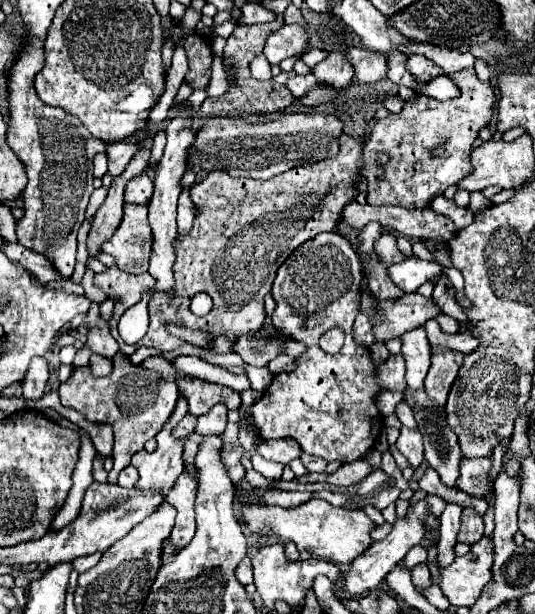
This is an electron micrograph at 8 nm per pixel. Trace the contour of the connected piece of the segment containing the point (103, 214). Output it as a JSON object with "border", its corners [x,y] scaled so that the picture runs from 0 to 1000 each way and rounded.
{"border":[[[275,223],[260,236],[267,239],[264,252],[256,252],[256,259],[249,259],[249,265],[241,265],[241,272],[222,288],[211,292],[204,318],[200,318],[196,331],[185,337],[185,344],[181,344],[178,357],[174,357],[174,366],[170,366],[170,376],[166,376],[166,386],[163,386],[166,419],[181,419],[189,412],[189,399],[211,386],[215,373],[226,363],[226,344],[230,344],[230,334],[234,334],[234,327],[230,327],[234,305],[249,288],[264,285],[267,275],[275,272],[286,226]]]}

